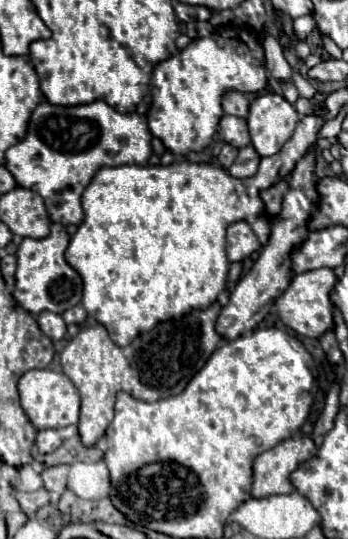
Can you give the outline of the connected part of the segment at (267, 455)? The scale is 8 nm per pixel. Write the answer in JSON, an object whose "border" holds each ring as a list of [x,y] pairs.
{"border":[[[293,437],[261,453],[253,463],[253,485],[251,495],[263,499],[269,495],[293,493],[291,473],[317,453],[311,437]]]}

